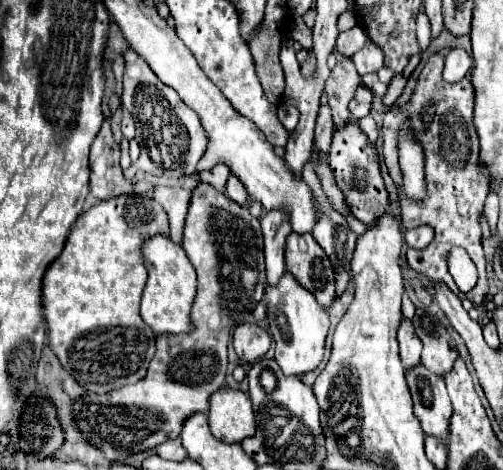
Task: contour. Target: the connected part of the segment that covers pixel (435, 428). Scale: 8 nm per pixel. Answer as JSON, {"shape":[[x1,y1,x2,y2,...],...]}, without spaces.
{"shape":[[422,365,406,373,406,381,414,399,414,413,422,423,424,433,448,443,452,403,442,377,434,377]]}

